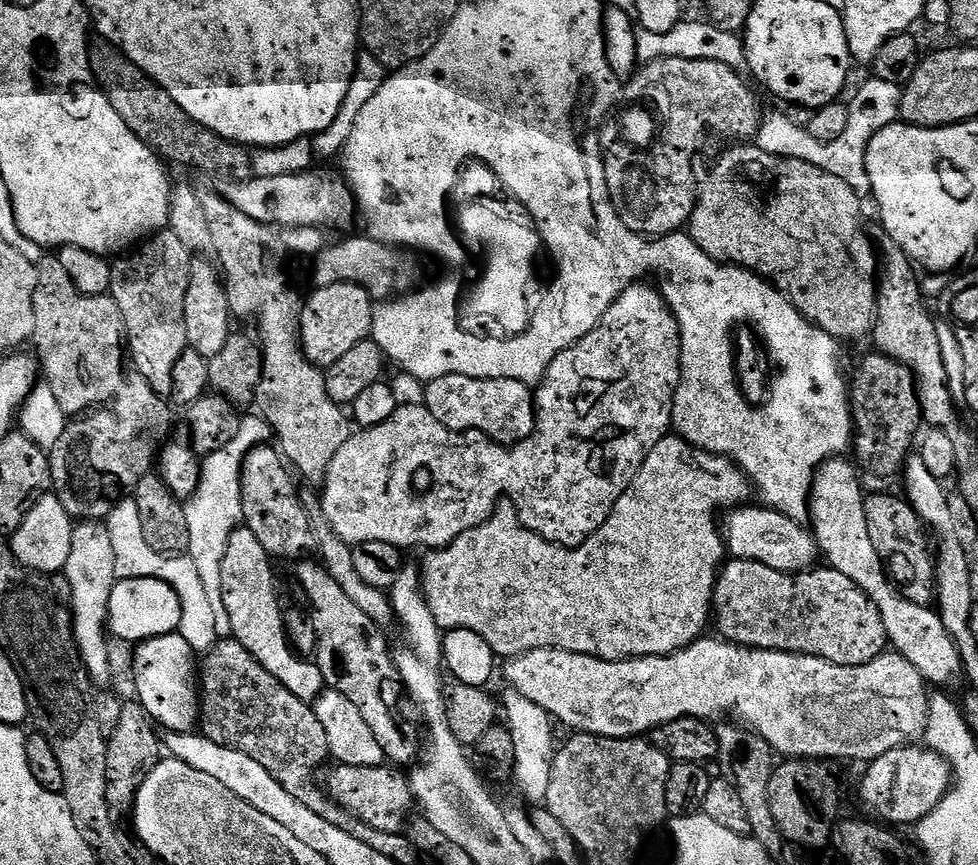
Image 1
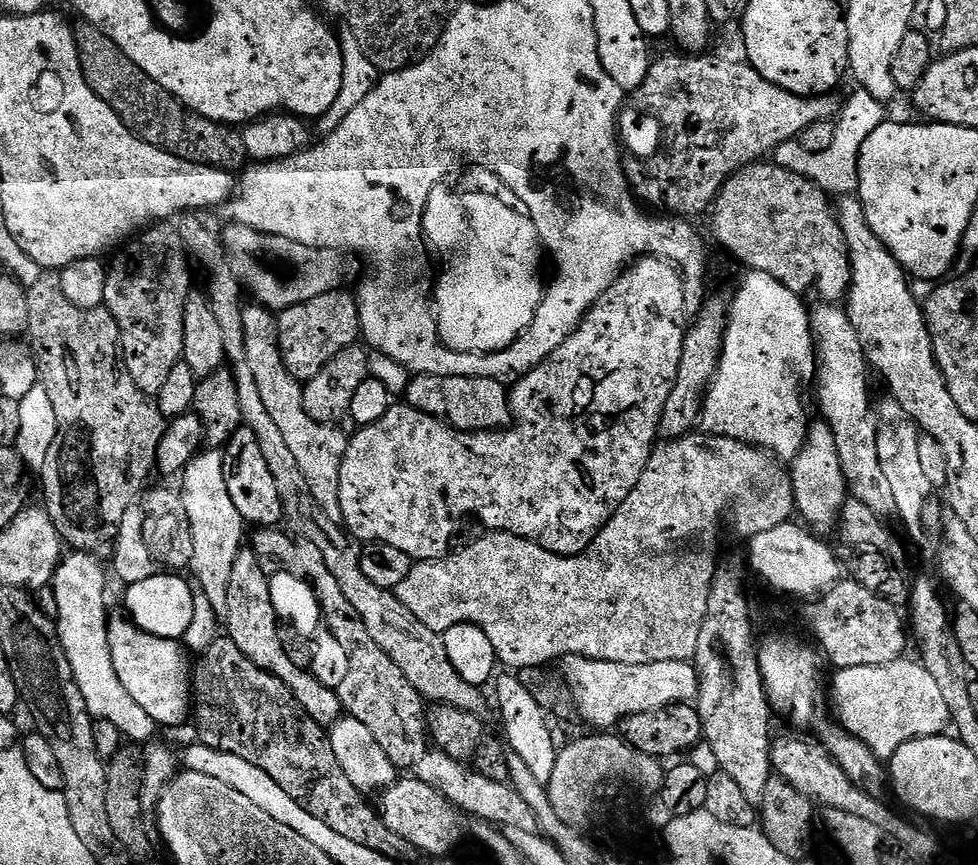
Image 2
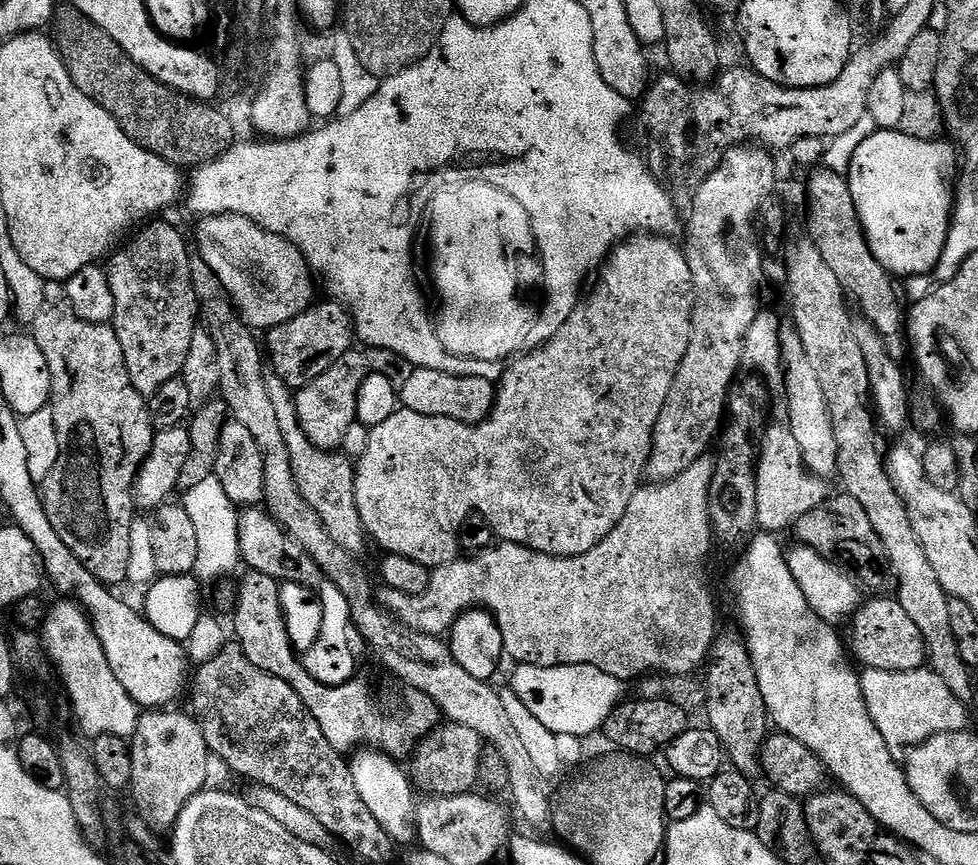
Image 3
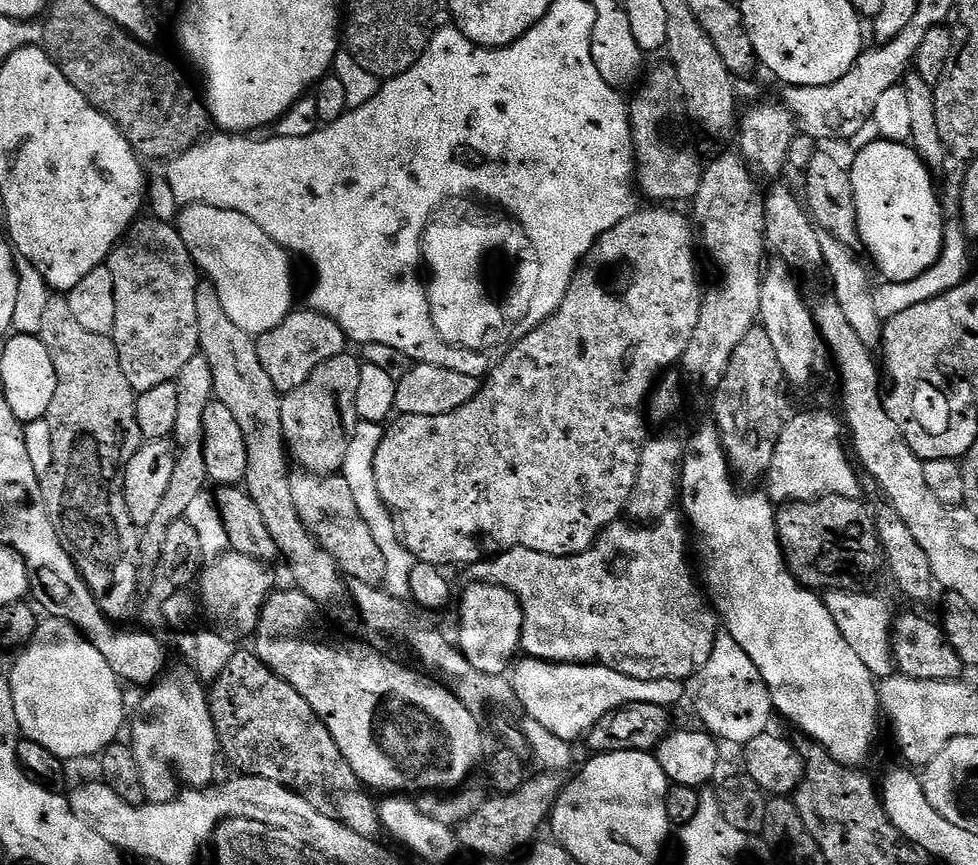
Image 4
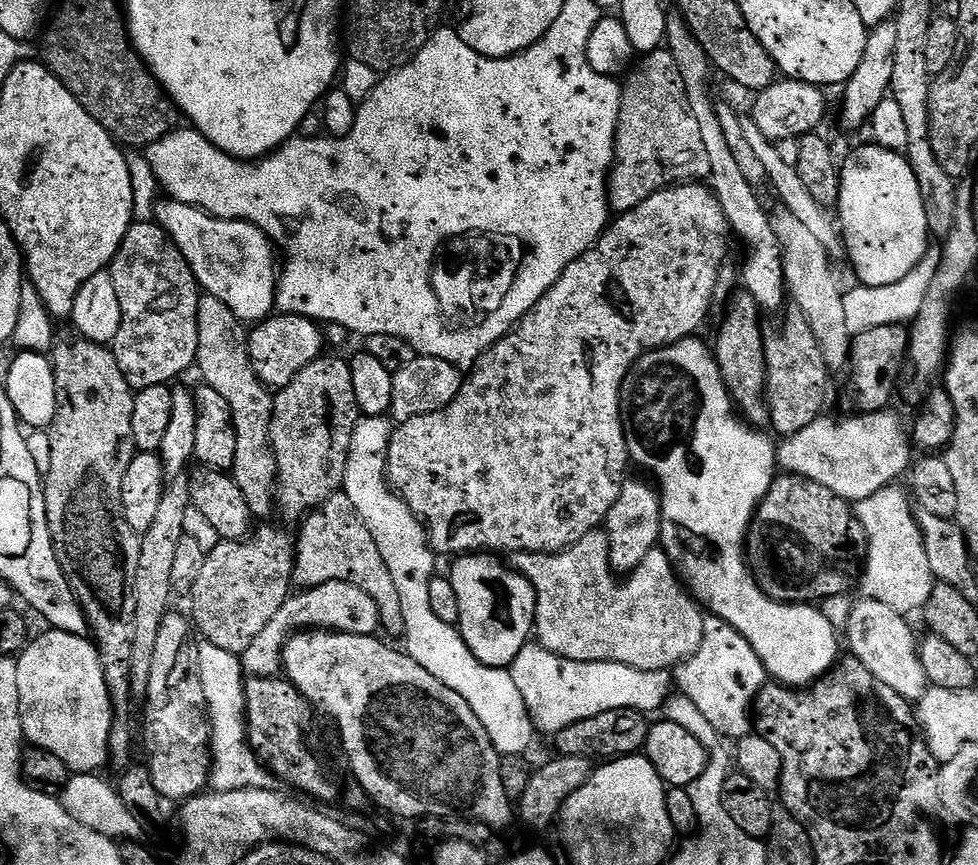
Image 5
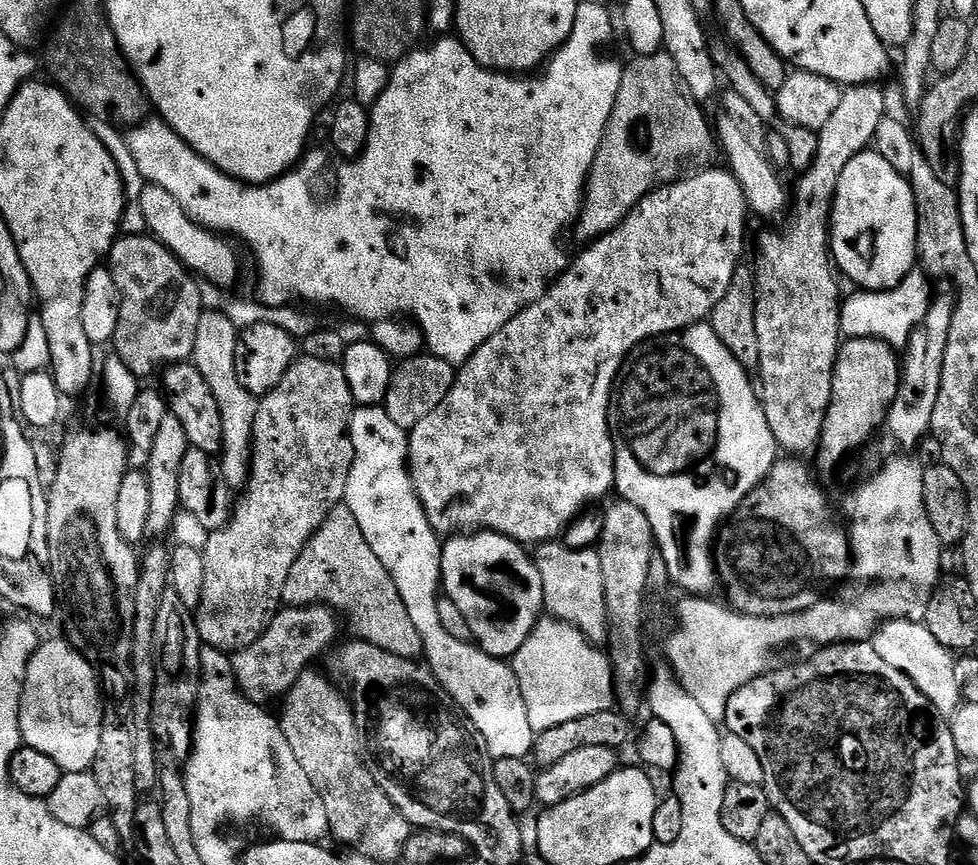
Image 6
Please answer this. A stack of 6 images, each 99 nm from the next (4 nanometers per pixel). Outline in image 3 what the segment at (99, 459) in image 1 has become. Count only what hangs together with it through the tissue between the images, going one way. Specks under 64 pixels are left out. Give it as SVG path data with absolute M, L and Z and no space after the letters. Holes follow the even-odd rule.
M48 282L43 285L38 314L30 321L30 328L32 328L30 329L32 339L38 342L42 354L46 354L46 366L50 370L52 379L50 407L53 410L54 424L57 426L58 446L60 447L58 460L42 483L44 512L50 518L50 526L54 526L58 538L62 538L62 542L66 542L69 550L88 567L90 574L94 574L94 578L98 578L102 584L109 586L117 586L116 584L120 583L123 585L127 581L130 570L130 530L134 517L136 476L139 474L145 458L150 454L152 443L158 433L154 427L149 401L141 392L134 390L134 382L130 382L130 374L126 370L126 358L122 354L122 342L118 342L118 334L113 330L111 323L95 324L78 318L78 314L74 314L74 310L70 306L68 293L63 283Z

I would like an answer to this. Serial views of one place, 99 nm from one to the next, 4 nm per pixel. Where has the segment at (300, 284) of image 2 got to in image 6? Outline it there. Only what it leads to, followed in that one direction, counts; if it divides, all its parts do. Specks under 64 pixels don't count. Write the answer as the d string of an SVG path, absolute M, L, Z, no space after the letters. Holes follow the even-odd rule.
M157 184L145 186L140 201L148 232L164 243L184 263L189 272L195 274L201 281L217 284L220 288L233 287L232 283L240 276L240 256L236 253L237 245L231 239L195 224L186 214L186 210L182 210L178 198L162 190L162 186Z

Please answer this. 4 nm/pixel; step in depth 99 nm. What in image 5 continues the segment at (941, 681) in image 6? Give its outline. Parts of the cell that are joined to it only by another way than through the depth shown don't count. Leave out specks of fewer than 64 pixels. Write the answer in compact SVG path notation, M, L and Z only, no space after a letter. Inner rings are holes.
M867 598L861 599L861 604L851 609L846 631L848 631L848 640L846 636L846 644L850 647L851 655L856 657L858 662L862 662L862 666L866 666L866 670L870 670L870 674L874 674L878 678L878 682L885 682L895 693L902 694L910 702L918 702L927 692L928 681L925 671L922 668L922 662L919 655L919 641L914 636L913 630L906 622L907 617L890 607L886 602L878 602Z

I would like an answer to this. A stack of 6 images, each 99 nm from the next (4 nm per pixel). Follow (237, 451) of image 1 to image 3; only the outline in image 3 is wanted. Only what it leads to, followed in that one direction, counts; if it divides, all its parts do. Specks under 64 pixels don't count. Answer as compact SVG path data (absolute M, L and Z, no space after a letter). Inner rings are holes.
M214 474L198 482L197 486L187 489L183 495L184 509L193 519L194 530L198 533L198 562L195 575L204 582L207 580L223 581L242 564L238 542L239 511Z

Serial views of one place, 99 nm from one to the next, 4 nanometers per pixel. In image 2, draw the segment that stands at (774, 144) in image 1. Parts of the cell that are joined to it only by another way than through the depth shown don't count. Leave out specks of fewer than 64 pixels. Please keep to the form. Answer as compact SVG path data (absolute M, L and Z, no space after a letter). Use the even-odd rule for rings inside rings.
M857 87L855 91L856 93L849 98L848 104L846 100L846 107L835 121L834 146L830 146L830 150L810 154L810 150L802 150L799 139L795 139L778 146L774 153L774 162L779 168L790 170L790 174L802 174L802 178L814 182L832 198L854 196L859 193L860 151L866 138L870 138L870 134L874 134L874 130L878 130L878 126L886 120L885 105L876 100L874 94L870 94L862 87Z

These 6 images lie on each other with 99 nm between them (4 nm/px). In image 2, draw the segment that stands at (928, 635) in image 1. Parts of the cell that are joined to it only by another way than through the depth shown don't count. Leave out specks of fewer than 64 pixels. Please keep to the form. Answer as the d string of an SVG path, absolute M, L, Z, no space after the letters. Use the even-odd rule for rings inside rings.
M817 422L811 425L804 449L795 460L791 461L790 475L792 489L796 495L796 512L804 515L805 525L813 529L828 528L841 519L844 506L850 499L850 493L842 470L842 462L838 458L838 446L834 446L834 434L828 424Z

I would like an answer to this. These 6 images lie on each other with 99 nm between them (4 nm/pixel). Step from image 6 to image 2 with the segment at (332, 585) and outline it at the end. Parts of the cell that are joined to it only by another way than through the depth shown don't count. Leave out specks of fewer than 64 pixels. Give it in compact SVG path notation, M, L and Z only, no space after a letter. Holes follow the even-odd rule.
M252 302L244 309L242 324L248 364L256 375L262 402L266 402L266 410L274 418L278 430L282 430L282 438L286 438L290 454L294 454L294 462L298 462L298 470L302 470L312 497L325 512L335 513L341 507L341 476L343 462L347 458L349 433L344 433L340 426L321 422L309 414L304 401L305 385L292 377L280 353L277 317L269 309Z

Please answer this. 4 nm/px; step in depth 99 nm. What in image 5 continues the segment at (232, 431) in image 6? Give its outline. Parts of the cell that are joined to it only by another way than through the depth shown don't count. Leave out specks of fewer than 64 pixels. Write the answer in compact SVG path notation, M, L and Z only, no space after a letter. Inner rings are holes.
M201 295L198 302L198 354L195 367L200 368L200 380L210 385L230 405L230 418L234 422L234 466L232 480L242 490L246 506L250 506L253 517L264 522L277 507L276 459L270 442L273 393L254 374L254 366L248 353L249 329L218 298Z

